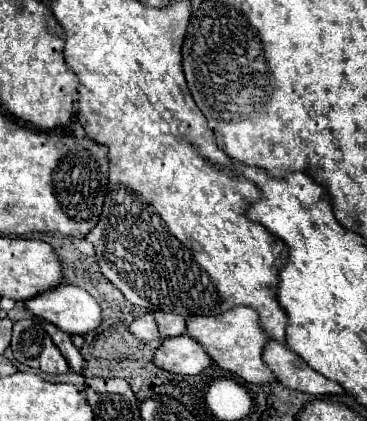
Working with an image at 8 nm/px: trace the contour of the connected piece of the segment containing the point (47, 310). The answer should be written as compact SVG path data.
M58 284L42 296L24 302L32 316L38 316L68 334L86 334L100 326L102 310L98 302L82 288Z

